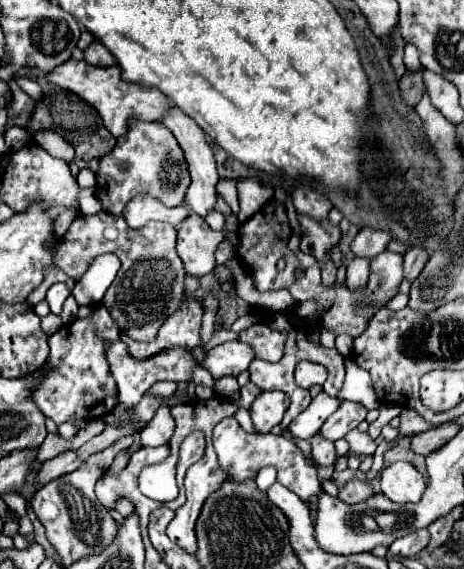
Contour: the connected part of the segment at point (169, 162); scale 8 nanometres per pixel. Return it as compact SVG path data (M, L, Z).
M132 120L128 132L118 138L112 152L100 158L100 168L96 174L96 198L110 214L122 214L124 206L138 194L158 198L166 206L180 206L184 204L188 184L188 164L172 132L168 132L162 122Z

